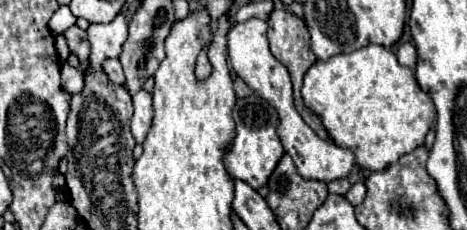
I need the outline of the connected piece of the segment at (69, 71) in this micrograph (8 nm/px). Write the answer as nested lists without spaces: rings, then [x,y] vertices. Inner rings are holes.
[[[68,62],[62,64],[62,86],[70,92],[70,94],[76,94],[84,88],[84,78],[82,78],[82,72],[74,66],[70,66]]]

